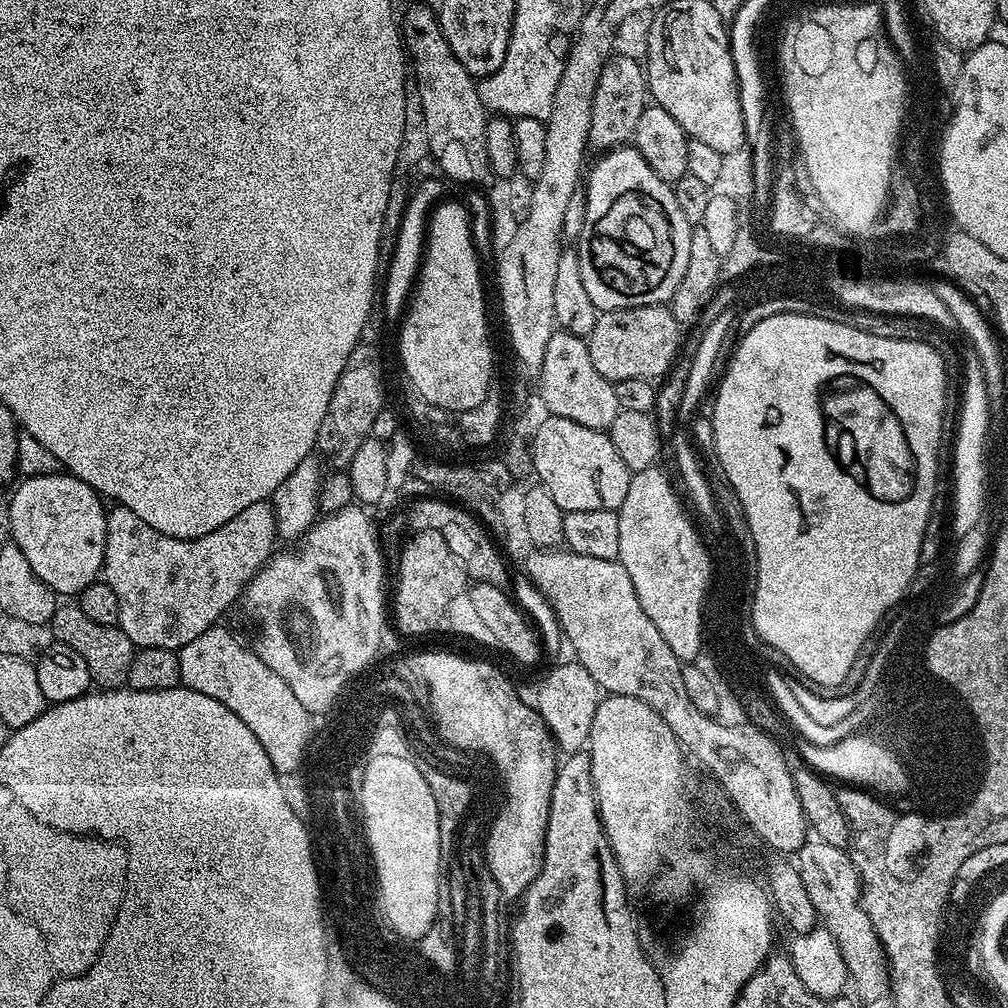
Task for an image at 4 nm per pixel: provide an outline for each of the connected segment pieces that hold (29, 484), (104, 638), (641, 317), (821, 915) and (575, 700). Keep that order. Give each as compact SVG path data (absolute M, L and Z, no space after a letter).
M63 470L54 474L25 476L11 489L8 501L11 543L17 544L22 554L26 554L34 574L38 574L38 578L42 578L42 582L46 582L46 586L61 597L79 597L80 592L86 590L86 586L90 586L101 575L108 521L108 512L103 503L105 504L105 501L99 492L86 486L86 482L82 482L77 476L69 476Z
M64 602L52 615L50 625L53 638L57 644L70 646L86 662L86 670L90 670L93 685L100 690L115 690L127 685L127 674L130 673L131 660L135 658L137 647L126 638L126 634L118 626L102 626L82 614L79 603Z
M667 303L615 308L597 315L594 330L586 338L586 343L590 362L594 362L594 370L598 370L602 378L613 382L626 378L655 381L667 373L680 351L682 326Z
M815 838L809 839L794 854L796 873L802 878L802 886L806 886L806 894L810 894L810 902L814 902L814 910L819 923L837 942L845 966L849 974L851 985L855 986L857 996L866 1004L872 1006L884 999L890 992L890 973L887 965L887 957L880 945L880 939L874 930L870 918L866 914L862 903L862 885L860 875L856 873L856 867L851 855L845 849L838 846L830 846L826 842Z
M575 662L560 664L544 676L536 692L534 707L540 713L542 722L552 732L557 749L561 753L579 752L587 745L588 735L594 726L594 714L602 699L602 690L590 678L590 670Z

